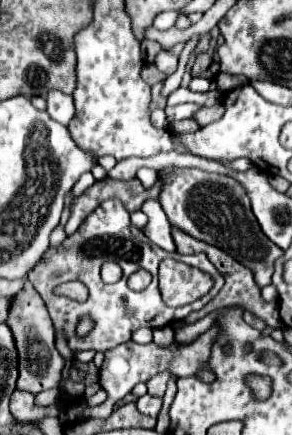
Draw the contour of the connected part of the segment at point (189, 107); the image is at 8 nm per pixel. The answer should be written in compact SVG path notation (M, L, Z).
M180 104L180 106L166 106L166 118L168 122L174 120L184 120L184 118L192 118L202 106L198 104Z

